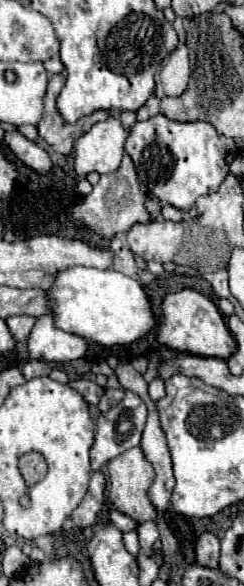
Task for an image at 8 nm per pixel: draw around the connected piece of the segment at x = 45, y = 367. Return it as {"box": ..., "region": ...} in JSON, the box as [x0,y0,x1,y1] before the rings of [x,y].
{"box":[22,359,52,379],"region":[[[30,359],[28,363],[22,365],[22,373],[26,379],[34,379],[34,377],[44,377],[44,375],[50,375],[52,367],[50,363],[46,361],[40,361],[40,359]]]}

